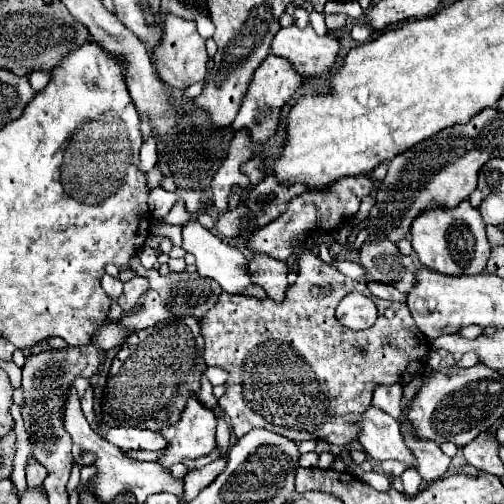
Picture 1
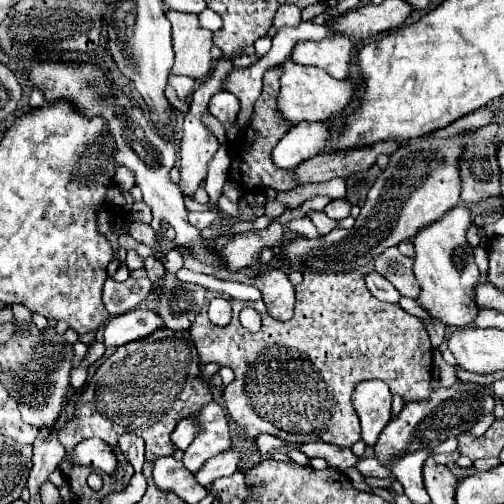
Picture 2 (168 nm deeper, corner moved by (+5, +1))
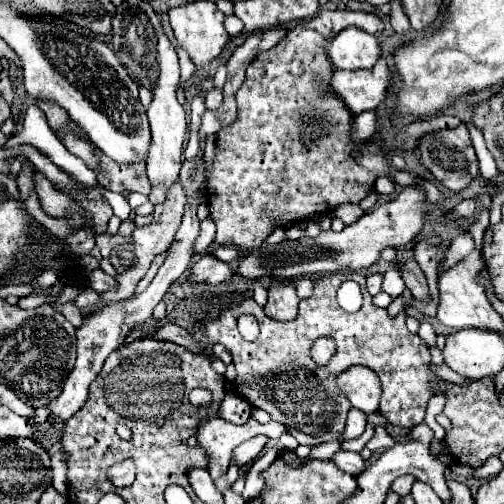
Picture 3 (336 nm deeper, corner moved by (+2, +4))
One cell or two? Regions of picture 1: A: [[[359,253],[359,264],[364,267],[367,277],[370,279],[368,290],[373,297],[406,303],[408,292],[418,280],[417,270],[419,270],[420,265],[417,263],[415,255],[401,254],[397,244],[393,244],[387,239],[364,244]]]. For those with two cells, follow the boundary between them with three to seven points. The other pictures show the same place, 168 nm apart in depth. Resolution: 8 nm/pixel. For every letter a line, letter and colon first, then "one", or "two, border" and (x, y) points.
A: two, border (370, 280), (380, 281), (396, 287), (407, 294)

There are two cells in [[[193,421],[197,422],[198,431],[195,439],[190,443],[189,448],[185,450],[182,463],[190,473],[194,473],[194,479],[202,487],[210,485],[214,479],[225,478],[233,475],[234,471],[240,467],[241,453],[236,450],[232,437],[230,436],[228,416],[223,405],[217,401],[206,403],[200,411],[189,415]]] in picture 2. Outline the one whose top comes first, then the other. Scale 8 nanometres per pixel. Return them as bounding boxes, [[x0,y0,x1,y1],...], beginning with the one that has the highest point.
[[182,401,234,473],[194,446,241,487]]

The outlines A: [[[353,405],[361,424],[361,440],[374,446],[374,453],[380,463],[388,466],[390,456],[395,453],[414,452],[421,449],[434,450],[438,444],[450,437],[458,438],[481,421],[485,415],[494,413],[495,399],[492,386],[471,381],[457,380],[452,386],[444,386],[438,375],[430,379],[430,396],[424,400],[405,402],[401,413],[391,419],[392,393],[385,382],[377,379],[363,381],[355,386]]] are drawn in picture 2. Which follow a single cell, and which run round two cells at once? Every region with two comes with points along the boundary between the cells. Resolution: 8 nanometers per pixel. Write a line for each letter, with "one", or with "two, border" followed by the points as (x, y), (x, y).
A: two, border (391, 419), (378, 434), (378, 439), (374, 445)

